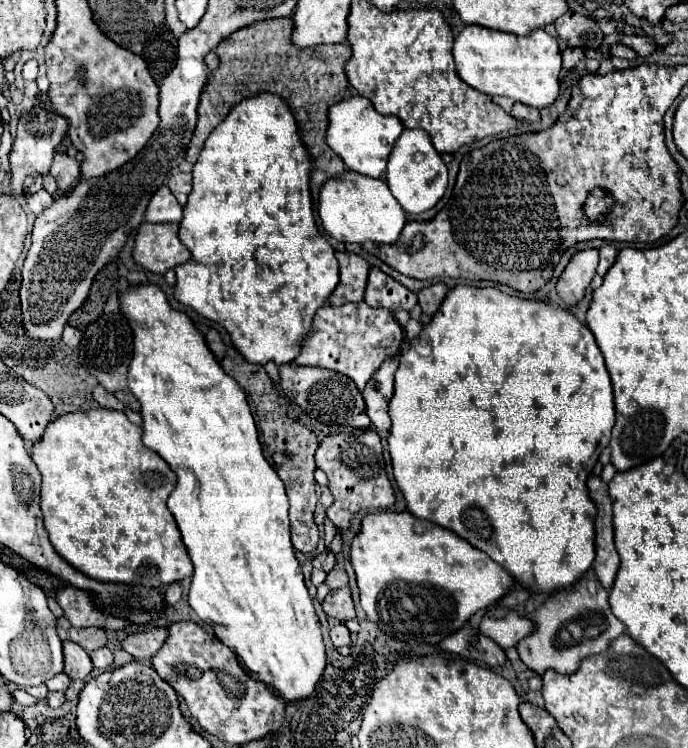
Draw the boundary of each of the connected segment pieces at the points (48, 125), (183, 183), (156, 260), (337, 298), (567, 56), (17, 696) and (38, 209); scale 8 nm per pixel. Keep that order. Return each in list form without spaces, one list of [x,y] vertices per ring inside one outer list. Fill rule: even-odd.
[[[38,105],[32,107],[30,111],[22,113],[20,123],[18,123],[18,135],[14,141],[14,147],[10,151],[10,169],[12,169],[12,195],[22,193],[22,183],[28,175],[34,173],[48,173],[50,165],[52,165],[52,157],[54,157],[54,149],[60,145],[62,137],[68,131],[68,121],[58,115],[56,111]]]
[[[178,173],[178,175],[170,177],[168,187],[174,193],[174,197],[178,199],[178,203],[184,205],[188,199],[188,193],[192,191],[192,175],[190,173]]]
[[[142,223],[134,237],[132,259],[138,267],[164,275],[168,269],[190,261],[190,251],[178,239],[178,223]]]
[[[348,251],[336,253],[336,259],[340,261],[340,283],[328,299],[330,305],[362,301],[370,263],[364,257],[360,257],[356,253],[348,253]]]
[[[566,47],[566,49],[562,51],[562,65],[564,65],[566,69],[576,67],[576,63],[582,61],[582,59],[584,59],[584,51],[582,51],[580,47]]]
[[[14,687],[14,689],[10,689],[10,693],[12,693],[12,697],[14,697],[14,701],[16,701],[18,705],[24,705],[24,707],[28,707],[28,705],[34,705],[34,703],[38,703],[38,699],[34,699],[32,695],[28,695],[24,689],[18,689],[18,687]]]
[[[40,189],[40,191],[36,191],[36,193],[32,193],[32,195],[26,197],[28,209],[30,209],[32,213],[36,213],[36,215],[42,213],[46,207],[50,207],[52,201],[54,201],[54,197],[52,197],[46,189]]]

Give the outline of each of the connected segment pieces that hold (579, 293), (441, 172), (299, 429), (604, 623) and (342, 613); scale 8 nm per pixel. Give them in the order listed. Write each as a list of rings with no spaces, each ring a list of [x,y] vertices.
[[[598,249],[578,251],[570,259],[556,285],[558,295],[566,305],[576,305],[578,301],[582,301],[586,287],[596,275],[596,267],[598,267]]]
[[[420,129],[402,131],[402,135],[398,137],[390,153],[390,161],[386,169],[386,183],[392,195],[402,205],[402,209],[412,215],[432,209],[442,199],[446,185],[448,185],[448,171],[438,151],[432,147],[426,131],[420,131]]]
[[[210,329],[204,339],[206,339],[208,349],[214,353],[216,361],[220,363],[220,367],[232,379],[236,379],[236,383],[244,389],[244,393],[248,395],[248,401],[256,409],[258,423],[260,423],[260,433],[262,433],[262,443],[264,443],[268,455],[272,457],[272,463],[274,463],[280,479],[284,481],[286,493],[288,493],[288,499],[290,499],[290,529],[292,529],[294,547],[300,553],[314,551],[316,545],[318,545],[318,527],[314,523],[314,507],[318,503],[316,481],[314,481],[314,471],[316,471],[314,451],[318,447],[316,435],[310,429],[302,427],[300,423],[296,423],[294,419],[290,419],[286,415],[286,401],[278,395],[276,387],[272,385],[272,381],[270,381],[270,377],[268,377],[268,373],[264,371],[262,365],[246,363],[244,357],[234,347],[230,347],[222,341],[222,337],[216,329]]]
[[[586,571],[572,587],[550,595],[532,615],[536,629],[524,637],[516,649],[528,669],[542,675],[546,669],[570,675],[578,669],[586,655],[602,653],[610,641],[624,633],[624,623],[614,617],[608,605],[608,591],[600,585],[594,571]]]
[[[342,587],[336,591],[330,591],[328,597],[322,603],[324,613],[328,617],[334,617],[338,621],[346,621],[346,619],[354,619],[354,605],[352,605],[352,597],[350,597],[350,587]]]

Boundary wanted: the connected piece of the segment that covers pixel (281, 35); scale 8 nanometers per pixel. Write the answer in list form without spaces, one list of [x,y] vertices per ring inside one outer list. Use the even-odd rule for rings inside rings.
[[[268,19],[252,23],[244,29],[234,31],[218,47],[216,55],[220,57],[218,69],[210,71],[210,77],[204,85],[204,93],[198,103],[198,125],[194,129],[194,139],[188,145],[186,161],[196,163],[198,153],[206,137],[214,127],[230,113],[230,109],[246,99],[248,95],[258,93],[276,93],[280,95],[288,109],[292,111],[300,139],[314,159],[314,167],[324,171],[326,177],[336,177],[344,171],[342,159],[326,145],[326,127],[328,127],[328,109],[344,99],[348,79],[344,73],[344,63],[350,59],[350,45],[318,45],[310,49],[296,49],[290,41],[292,19]]]

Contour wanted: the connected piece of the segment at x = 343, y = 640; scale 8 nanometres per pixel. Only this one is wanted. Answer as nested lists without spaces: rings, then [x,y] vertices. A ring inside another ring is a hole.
[[[338,623],[330,629],[330,639],[334,643],[334,647],[342,647],[342,645],[350,645],[350,631],[344,623]]]

